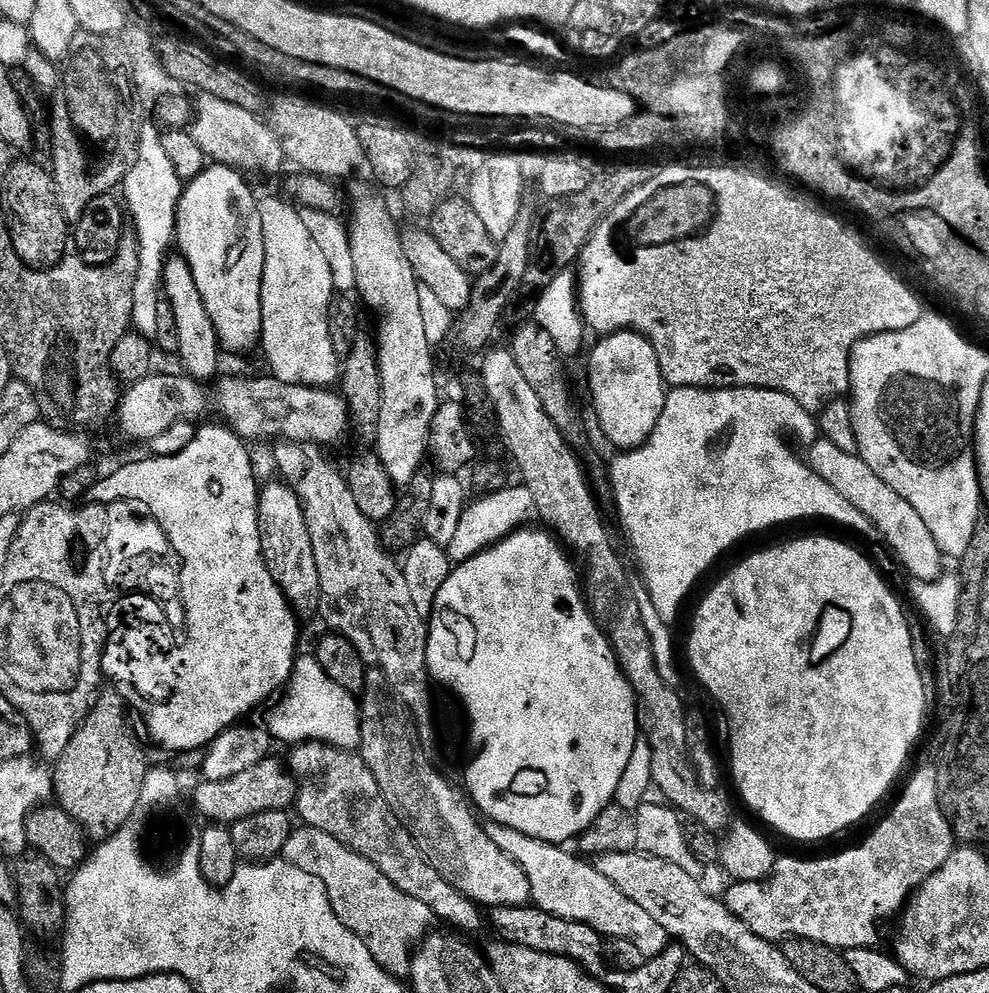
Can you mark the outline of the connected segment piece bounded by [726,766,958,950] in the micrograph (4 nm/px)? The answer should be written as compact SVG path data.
M920 768L905 786L892 813L873 830L872 837L865 844L848 848L825 860L799 860L796 856L781 855L766 882L737 880L729 883L726 900L733 914L764 940L783 942L799 938L837 950L874 948L881 943L880 923L891 916L899 917L921 882L943 866L957 847L958 837L940 806L936 768Z

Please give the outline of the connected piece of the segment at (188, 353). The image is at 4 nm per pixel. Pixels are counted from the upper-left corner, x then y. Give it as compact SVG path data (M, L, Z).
M176 254L174 258L164 261L164 279L162 292L174 310L174 318L178 322L178 342L180 351L178 359L184 363L183 371L194 380L208 382L217 375L220 368L222 349L220 339L216 336L214 322L210 322L210 314L206 314L206 305L202 302L202 294L198 294L198 286L194 286L194 274L184 257Z

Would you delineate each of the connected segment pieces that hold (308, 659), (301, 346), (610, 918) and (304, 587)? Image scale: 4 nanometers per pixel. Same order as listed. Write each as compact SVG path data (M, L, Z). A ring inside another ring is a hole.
M297 655L292 677L272 706L262 724L272 735L273 741L280 743L281 740L287 746L315 742L349 750L360 747L361 705L353 693L342 690L338 682L330 682L315 655Z
M287 199L259 201L262 218L262 238L264 239L264 273L262 274L262 330L260 344L268 359L271 375L290 386L307 388L328 388L340 379L342 358L330 342L328 307L334 295L330 265L322 255L320 247L314 243L306 222L302 222L299 211Z
M489 823L486 831L498 850L510 854L514 862L518 862L522 874L526 874L526 882L530 882L531 903L546 910L546 914L582 922L598 930L598 934L609 941L634 942L645 958L662 954L664 947L670 943L668 932L662 930L662 926L658 926L658 922L654 922L654 918L650 918L638 902L630 902L630 898L626 898L626 894L622 894L610 878L602 878L600 871L587 859L571 856L567 847L518 834L518 830L510 830L501 824Z
M268 484L260 488L260 545L264 564L270 570L276 585L284 592L297 617L315 617L320 611L318 562L314 562L310 530L306 530L306 518L300 499L296 496L295 487Z

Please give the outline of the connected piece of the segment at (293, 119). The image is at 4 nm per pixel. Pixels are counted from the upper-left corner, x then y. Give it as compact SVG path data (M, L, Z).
M284 96L273 104L271 101L266 123L274 130L278 142L282 142L285 161L289 165L297 164L301 173L340 182L343 176L350 175L359 164L365 163L364 151L356 133L357 125L351 124L342 113L332 108L299 100L296 96Z

